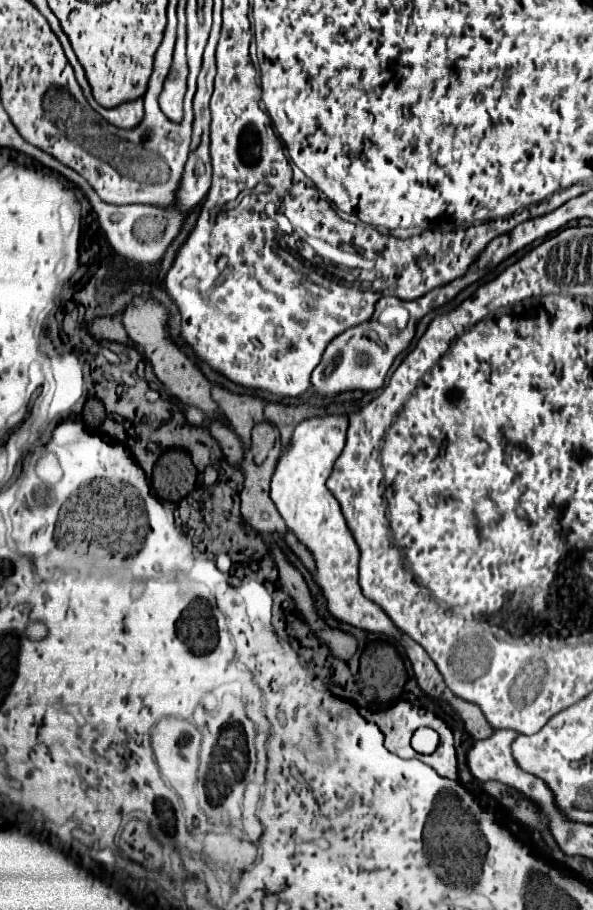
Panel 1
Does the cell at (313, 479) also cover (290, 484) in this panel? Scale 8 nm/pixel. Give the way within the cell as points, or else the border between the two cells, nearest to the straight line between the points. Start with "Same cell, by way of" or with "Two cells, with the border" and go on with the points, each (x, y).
Same cell, by way of (302, 483)

